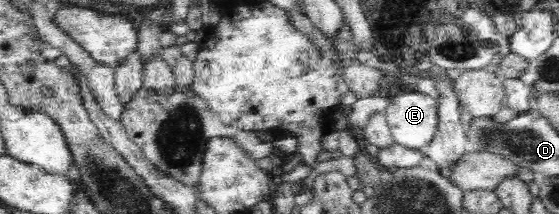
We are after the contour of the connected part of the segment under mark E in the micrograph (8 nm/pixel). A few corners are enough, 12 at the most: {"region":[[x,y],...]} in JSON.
{"region":[[408,90],[385,111],[394,143],[426,152],[438,129],[430,95]]}

